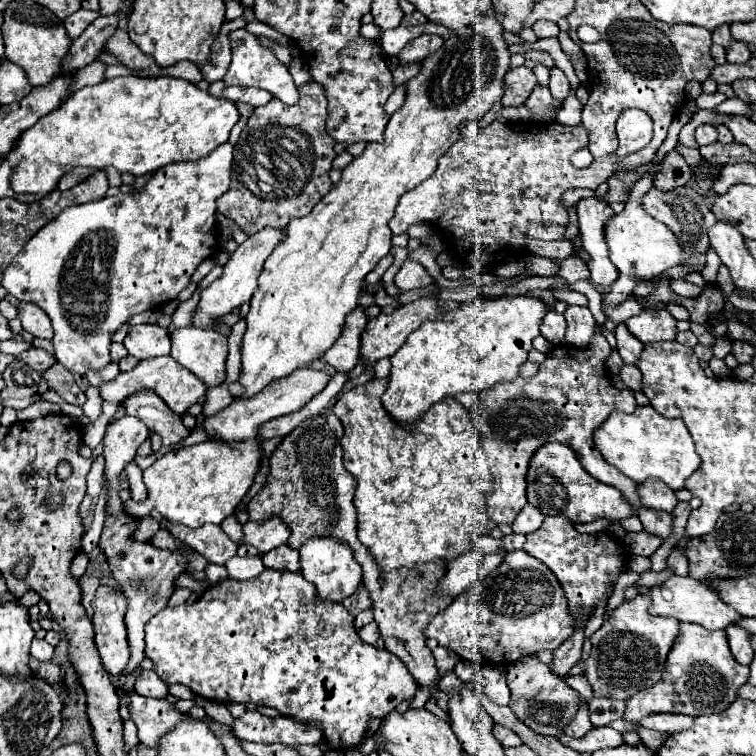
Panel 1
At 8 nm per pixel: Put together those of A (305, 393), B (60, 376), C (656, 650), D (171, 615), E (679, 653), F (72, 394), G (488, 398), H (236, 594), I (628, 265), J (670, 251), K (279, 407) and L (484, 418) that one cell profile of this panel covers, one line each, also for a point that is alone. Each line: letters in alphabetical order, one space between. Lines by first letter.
A K
B F
C
D H
E
G L
I J

